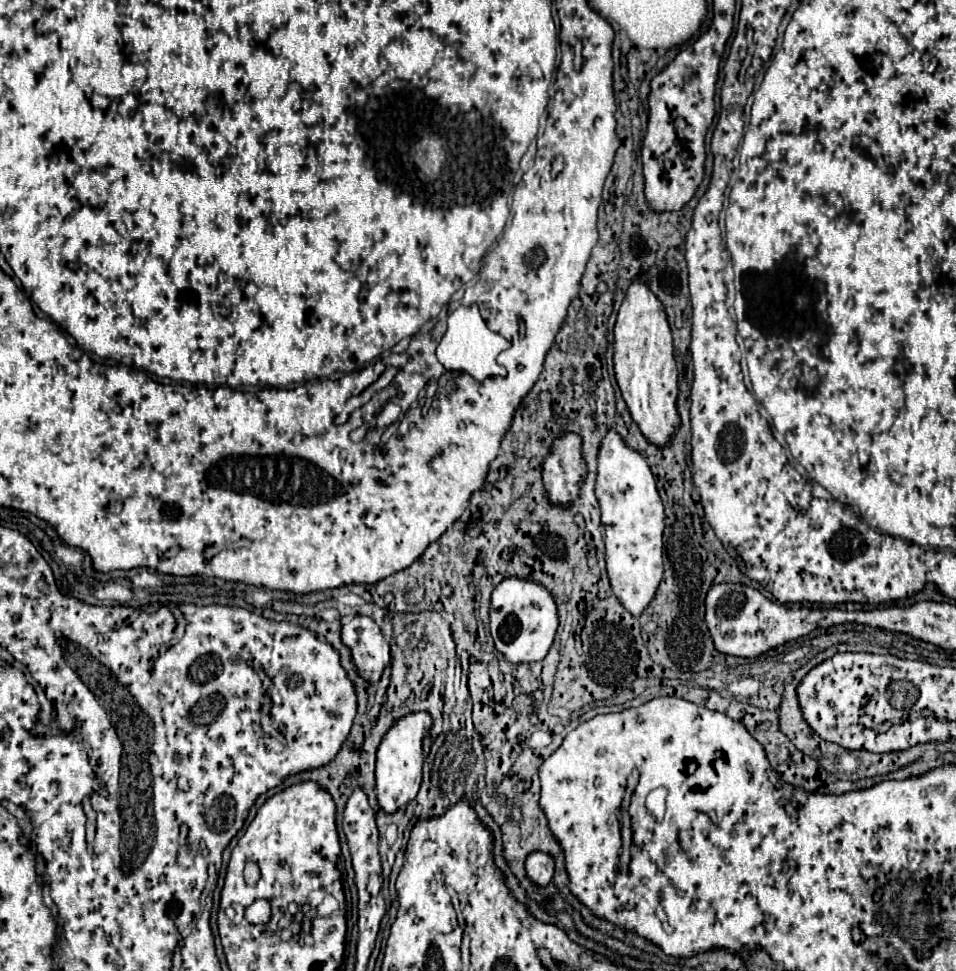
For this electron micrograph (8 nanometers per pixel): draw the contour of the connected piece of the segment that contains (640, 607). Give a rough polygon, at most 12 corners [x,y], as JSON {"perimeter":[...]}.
{"perimeter":[[610,429],[598,451],[606,569],[634,617],[662,581],[664,505]]}

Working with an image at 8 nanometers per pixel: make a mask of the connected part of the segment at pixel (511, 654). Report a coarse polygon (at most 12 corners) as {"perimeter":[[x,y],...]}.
{"perimeter":[[518,577],[494,589],[490,633],[512,665],[542,661],[556,603]]}

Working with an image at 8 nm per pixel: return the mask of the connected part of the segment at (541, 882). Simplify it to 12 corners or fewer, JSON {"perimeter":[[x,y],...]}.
{"perimeter":[[530,853],[526,875],[546,887],[554,873],[554,861],[546,853]]}

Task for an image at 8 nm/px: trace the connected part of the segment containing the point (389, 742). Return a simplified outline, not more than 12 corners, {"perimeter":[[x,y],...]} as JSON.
{"perimeter":[[428,713],[402,717],[376,757],[378,805],[396,813],[422,783]]}

